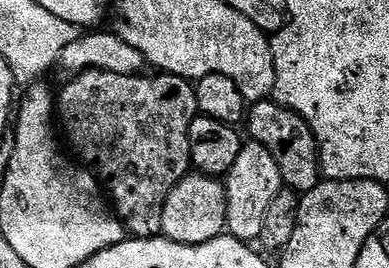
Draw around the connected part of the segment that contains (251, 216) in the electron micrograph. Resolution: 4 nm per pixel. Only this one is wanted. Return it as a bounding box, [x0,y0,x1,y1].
[224,141,284,244]

